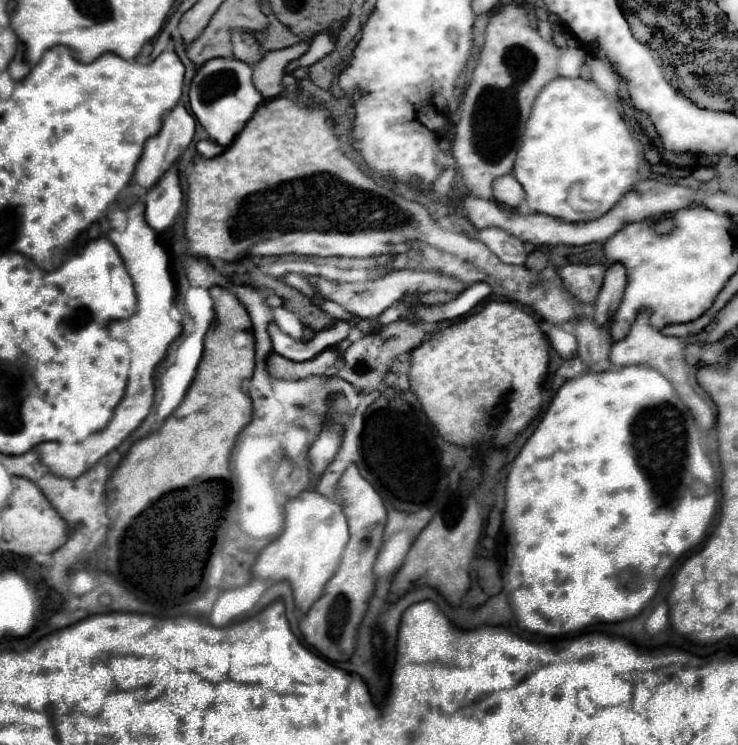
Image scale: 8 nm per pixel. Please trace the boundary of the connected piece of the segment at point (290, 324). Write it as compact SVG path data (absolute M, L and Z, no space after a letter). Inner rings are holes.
M275 307L273 309L273 321L279 325L279 329L295 339L303 339L303 325L297 315L287 311L285 307Z

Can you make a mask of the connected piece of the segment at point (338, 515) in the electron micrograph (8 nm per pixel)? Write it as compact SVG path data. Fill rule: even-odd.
M303 491L299 497L291 499L285 511L283 533L261 551L251 567L251 575L261 581L287 581L293 589L297 611L305 613L319 599L325 583L335 573L349 541L349 529L339 501L327 499L315 491Z

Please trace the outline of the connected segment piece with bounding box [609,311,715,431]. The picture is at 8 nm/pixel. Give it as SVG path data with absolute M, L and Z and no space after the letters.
M643 311L643 313L639 313L637 321L633 323L629 335L611 347L609 361L615 369L621 369L623 365L647 365L651 369L659 369L659 373L663 373L663 377L667 377L667 381L671 381L671 385L679 393L681 401L691 409L691 415L695 417L695 423L699 425L699 429L709 431L715 425L715 413L711 407L705 405L705 401L689 385L689 365L685 363L683 351L685 351L685 341L679 337L667 337L659 329L651 327L649 315Z

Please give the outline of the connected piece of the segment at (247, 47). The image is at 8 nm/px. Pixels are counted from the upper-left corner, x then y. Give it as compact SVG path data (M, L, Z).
M233 29L231 31L231 43L235 59L245 61L247 65L255 65L265 57L265 49L259 45L259 41L253 37L249 29Z

